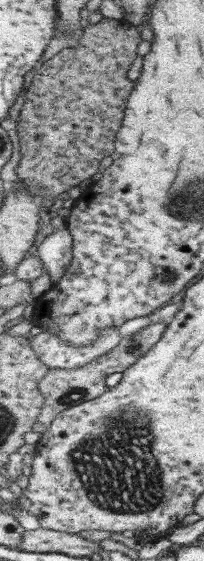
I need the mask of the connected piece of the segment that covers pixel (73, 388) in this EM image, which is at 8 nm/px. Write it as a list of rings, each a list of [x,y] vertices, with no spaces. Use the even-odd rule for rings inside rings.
[[[158,321],[144,327],[132,336],[125,336],[117,347],[114,347],[105,355],[97,357],[97,359],[83,367],[75,369],[50,369],[50,373],[40,382],[40,388],[45,396],[46,405],[42,409],[42,414],[38,417],[38,421],[35,422],[33,430],[43,435],[62,411],[69,410],[70,407],[79,405],[81,402],[101,398],[109,388],[107,379],[110,375],[124,372],[126,369],[134,366],[135,363],[161,341],[167,326],[167,323]]]

